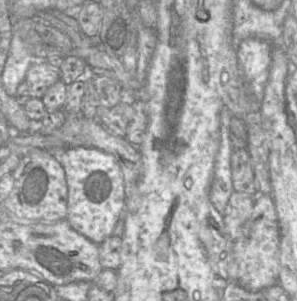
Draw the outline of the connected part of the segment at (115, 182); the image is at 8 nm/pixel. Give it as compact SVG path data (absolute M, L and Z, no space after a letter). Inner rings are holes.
M72 147L48 152L63 166L67 183L66 221L76 232L97 245L112 235L125 212L125 186L116 159L99 149Z

